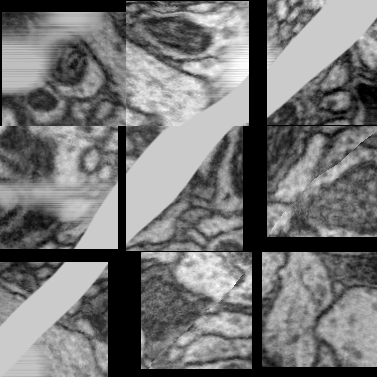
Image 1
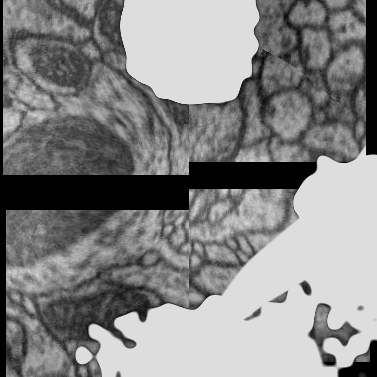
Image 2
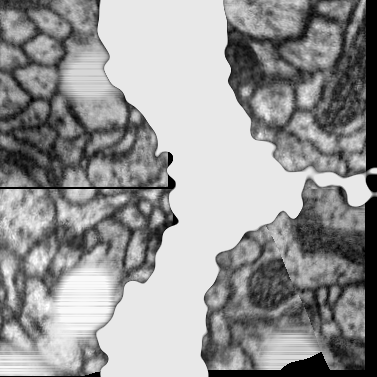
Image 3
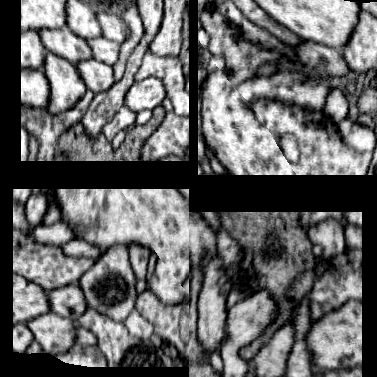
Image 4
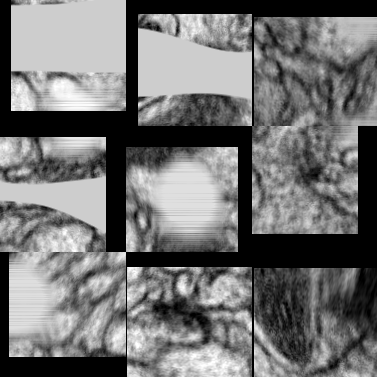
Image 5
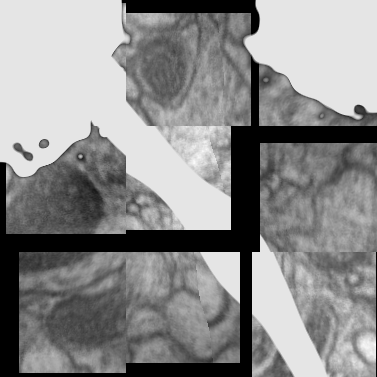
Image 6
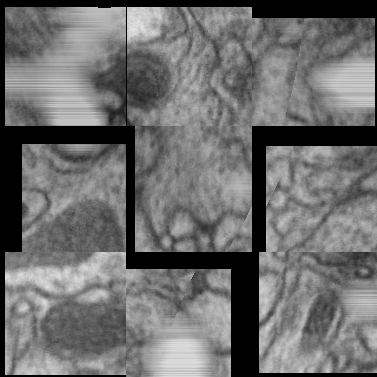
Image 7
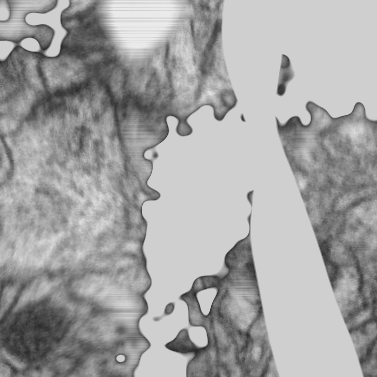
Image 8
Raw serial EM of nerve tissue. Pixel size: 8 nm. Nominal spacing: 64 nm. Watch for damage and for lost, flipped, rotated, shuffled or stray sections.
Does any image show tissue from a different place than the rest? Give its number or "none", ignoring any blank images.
1

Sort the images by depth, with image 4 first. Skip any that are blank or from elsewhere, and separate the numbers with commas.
4, 8, 3, 5, 7, 6, 2

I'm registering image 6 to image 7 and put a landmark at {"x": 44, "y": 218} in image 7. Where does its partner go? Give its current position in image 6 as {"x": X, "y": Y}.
{"x": 16, "y": 188}

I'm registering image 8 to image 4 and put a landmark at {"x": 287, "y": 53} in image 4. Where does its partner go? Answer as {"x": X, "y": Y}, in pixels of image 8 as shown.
{"x": 81, "y": 36}

